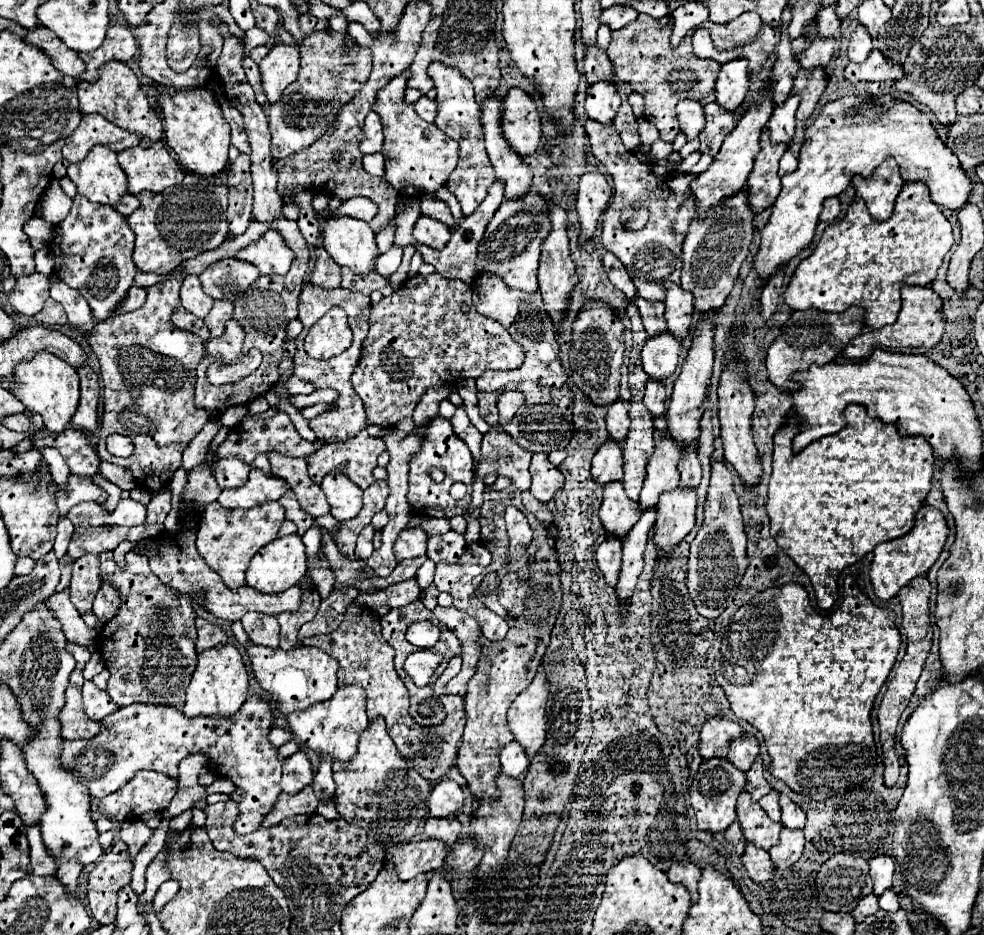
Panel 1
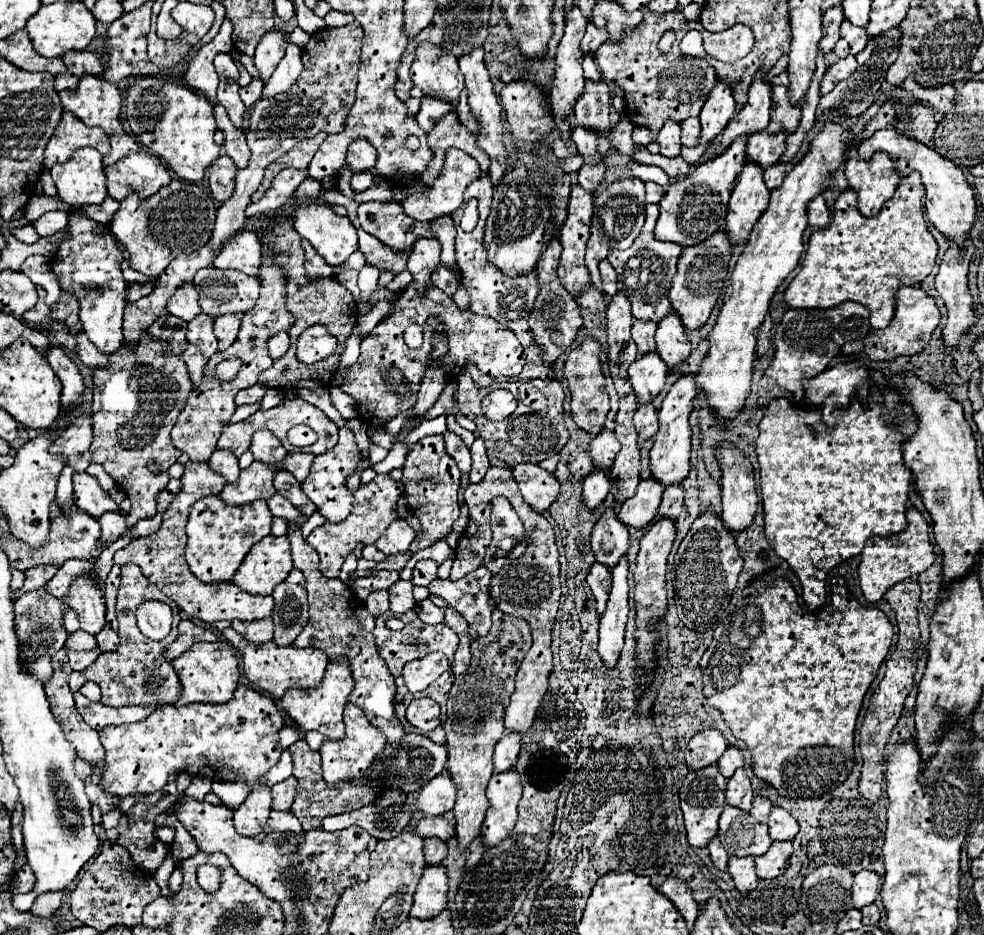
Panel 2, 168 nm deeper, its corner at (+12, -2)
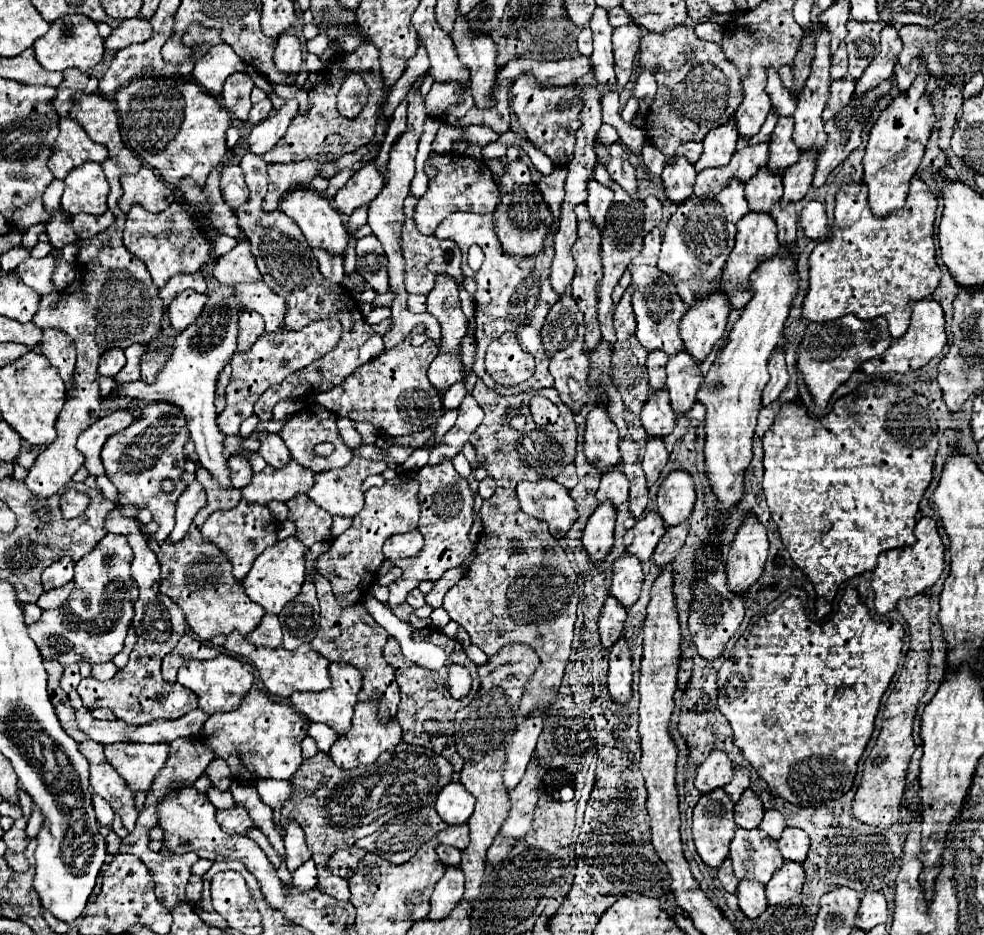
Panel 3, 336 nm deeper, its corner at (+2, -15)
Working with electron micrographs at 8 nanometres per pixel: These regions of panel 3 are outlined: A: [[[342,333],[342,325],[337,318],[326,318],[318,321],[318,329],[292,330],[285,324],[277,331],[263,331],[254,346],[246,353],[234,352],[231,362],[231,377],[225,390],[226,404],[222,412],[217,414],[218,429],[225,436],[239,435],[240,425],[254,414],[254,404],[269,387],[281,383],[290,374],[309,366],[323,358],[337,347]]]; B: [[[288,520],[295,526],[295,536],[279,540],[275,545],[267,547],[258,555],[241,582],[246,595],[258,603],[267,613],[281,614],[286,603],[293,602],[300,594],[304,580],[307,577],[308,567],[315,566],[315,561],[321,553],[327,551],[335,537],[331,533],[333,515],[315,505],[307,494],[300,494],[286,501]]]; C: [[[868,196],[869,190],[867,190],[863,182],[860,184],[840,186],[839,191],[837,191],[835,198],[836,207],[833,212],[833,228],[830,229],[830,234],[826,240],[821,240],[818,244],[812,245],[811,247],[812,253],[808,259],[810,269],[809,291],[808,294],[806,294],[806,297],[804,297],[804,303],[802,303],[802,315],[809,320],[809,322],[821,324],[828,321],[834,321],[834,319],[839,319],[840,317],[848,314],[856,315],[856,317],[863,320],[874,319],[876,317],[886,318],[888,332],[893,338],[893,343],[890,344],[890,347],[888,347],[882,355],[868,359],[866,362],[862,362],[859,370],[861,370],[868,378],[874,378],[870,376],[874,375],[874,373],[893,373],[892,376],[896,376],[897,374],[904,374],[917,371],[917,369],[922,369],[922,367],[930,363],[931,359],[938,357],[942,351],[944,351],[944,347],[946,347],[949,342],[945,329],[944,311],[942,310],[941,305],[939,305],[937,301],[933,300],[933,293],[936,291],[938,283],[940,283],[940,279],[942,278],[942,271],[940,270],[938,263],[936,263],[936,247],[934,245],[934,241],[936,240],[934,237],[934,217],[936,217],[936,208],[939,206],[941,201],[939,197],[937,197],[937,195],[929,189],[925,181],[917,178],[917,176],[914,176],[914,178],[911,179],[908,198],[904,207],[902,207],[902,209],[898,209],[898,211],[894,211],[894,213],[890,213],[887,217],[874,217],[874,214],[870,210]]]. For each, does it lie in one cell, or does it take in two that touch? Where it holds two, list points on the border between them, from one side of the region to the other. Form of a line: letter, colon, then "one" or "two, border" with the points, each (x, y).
A: one
B: two, border (295, 535), (304, 549), (304, 557), (308, 566)
C: two, border (932, 298), (915, 300), (910, 305), (910, 320), (907, 328), (897, 339), (893, 340)

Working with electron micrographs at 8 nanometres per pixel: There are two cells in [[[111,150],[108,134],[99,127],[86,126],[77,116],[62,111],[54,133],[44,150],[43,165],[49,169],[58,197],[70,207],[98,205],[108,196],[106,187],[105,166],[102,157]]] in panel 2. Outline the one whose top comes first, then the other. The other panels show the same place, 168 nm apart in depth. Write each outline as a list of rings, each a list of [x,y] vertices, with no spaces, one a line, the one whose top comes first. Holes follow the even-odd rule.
[[[62,111],[60,122],[46,143],[43,165],[45,169],[49,169],[54,164],[66,162],[72,158],[71,154],[75,150],[84,147],[96,149],[102,155],[109,154],[109,136],[99,127],[86,126],[74,114]]]
[[[91,147],[75,150],[66,162],[49,168],[58,197],[70,207],[98,205],[108,196],[103,155]]]

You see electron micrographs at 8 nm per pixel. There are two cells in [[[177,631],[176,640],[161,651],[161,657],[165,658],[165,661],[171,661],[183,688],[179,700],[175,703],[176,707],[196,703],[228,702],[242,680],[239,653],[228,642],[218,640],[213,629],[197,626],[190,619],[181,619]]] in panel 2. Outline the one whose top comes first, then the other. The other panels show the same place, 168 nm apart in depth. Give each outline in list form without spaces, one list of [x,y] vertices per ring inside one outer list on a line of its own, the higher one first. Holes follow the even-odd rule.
[[[181,619],[177,631],[178,637],[176,637],[176,640],[161,651],[161,657],[165,658],[165,661],[172,661],[172,659],[181,656],[196,643],[211,643],[218,640],[218,636],[213,632],[213,629],[209,630],[197,626],[190,619]]]
[[[224,640],[196,643],[181,656],[172,659],[171,663],[183,688],[179,700],[175,703],[176,707],[196,703],[225,704],[235,694],[242,680],[240,655]]]

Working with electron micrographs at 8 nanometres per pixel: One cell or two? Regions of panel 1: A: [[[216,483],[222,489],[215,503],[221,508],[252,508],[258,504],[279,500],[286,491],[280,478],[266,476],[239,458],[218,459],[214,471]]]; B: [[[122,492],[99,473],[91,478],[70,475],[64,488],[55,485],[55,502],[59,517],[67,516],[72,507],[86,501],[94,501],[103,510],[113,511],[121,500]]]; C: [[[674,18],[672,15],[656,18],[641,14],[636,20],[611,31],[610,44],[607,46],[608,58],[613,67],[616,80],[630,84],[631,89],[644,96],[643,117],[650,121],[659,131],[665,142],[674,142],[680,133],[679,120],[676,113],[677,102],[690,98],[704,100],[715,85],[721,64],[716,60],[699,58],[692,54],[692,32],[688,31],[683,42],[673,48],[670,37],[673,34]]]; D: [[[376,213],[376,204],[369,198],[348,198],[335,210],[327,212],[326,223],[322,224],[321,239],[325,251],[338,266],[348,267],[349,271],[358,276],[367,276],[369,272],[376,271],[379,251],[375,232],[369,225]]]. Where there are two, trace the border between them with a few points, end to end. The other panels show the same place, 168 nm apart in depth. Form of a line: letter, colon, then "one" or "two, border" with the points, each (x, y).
A: two, border (251, 467), (245, 481), (241, 485), (222, 489)
B: two, border (90, 479), (105, 494), (105, 497), (98, 503)
C: one
D: two, border (327, 216), (349, 215), (369, 222)

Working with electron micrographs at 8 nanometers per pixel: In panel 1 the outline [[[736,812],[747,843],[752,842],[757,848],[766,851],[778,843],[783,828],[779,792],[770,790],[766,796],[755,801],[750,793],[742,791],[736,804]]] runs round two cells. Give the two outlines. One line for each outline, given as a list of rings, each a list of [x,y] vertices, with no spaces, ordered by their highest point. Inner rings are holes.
[[[770,790],[766,796],[760,798],[760,806],[770,817],[770,820],[776,823],[781,823],[781,806],[779,805],[779,792]]]
[[[742,791],[736,804],[736,812],[747,843],[752,842],[757,848],[766,851],[778,843],[782,824],[770,820],[759,801],[752,799],[750,793]]]

